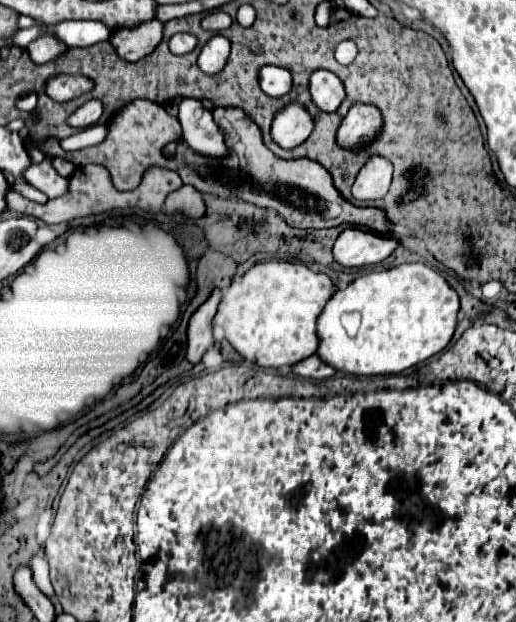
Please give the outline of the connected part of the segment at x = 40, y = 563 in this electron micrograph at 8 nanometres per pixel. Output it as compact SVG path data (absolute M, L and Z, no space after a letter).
M35 553L31 561L33 561L35 583L39 585L39 589L41 589L43 593L47 593L47 597L53 597L53 587L51 587L51 581L49 581L49 565L47 565L47 561L45 561L45 555Z

